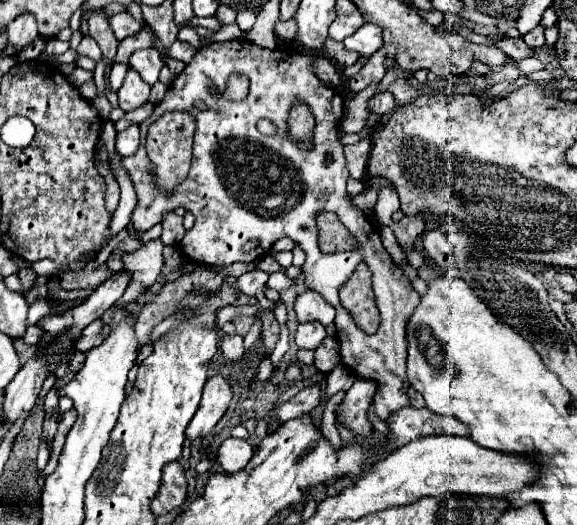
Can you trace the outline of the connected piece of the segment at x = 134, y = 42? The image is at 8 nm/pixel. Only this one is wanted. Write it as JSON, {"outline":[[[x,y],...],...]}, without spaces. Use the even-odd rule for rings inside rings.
{"outline":[[[144,26],[142,32],[136,32],[134,36],[130,36],[130,38],[120,42],[118,54],[116,54],[116,62],[128,62],[130,52],[140,50],[140,48],[152,48],[154,42],[156,42],[156,32],[150,26]]]}

